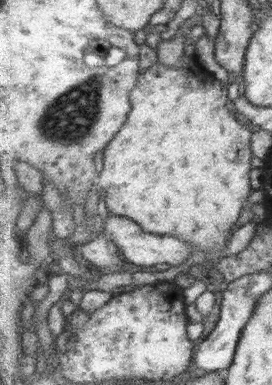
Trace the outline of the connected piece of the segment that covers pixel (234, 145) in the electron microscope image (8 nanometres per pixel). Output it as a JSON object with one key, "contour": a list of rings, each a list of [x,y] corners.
{"contour":[[[187,44],[185,45],[185,55],[184,55],[184,64],[183,68],[169,68],[165,65],[158,64],[156,62],[155,65],[152,65],[145,71],[141,72],[138,84],[132,89],[132,102],[133,107],[132,111],[133,113],[129,112],[128,119],[125,120],[125,129],[121,129],[121,133],[117,133],[117,137],[115,139],[112,139],[111,143],[107,145],[105,148],[103,154],[103,166],[104,169],[100,172],[100,183],[101,187],[105,190],[105,203],[107,205],[107,209],[111,215],[115,216],[123,216],[128,217],[129,219],[132,219],[133,221],[136,221],[139,223],[139,225],[143,228],[143,231],[146,231],[147,233],[156,233],[157,235],[174,235],[175,237],[180,237],[183,241],[188,241],[192,247],[194,247],[195,253],[205,253],[206,261],[203,261],[202,263],[213,261],[214,259],[217,259],[217,257],[224,257],[223,253],[225,253],[225,247],[227,247],[227,243],[229,243],[229,239],[233,237],[233,227],[235,227],[235,223],[239,221],[239,217],[241,217],[241,210],[243,207],[245,207],[247,202],[247,197],[251,195],[251,192],[254,191],[253,188],[251,188],[251,169],[253,169],[253,165],[251,165],[251,159],[253,159],[253,150],[252,150],[252,132],[249,130],[249,124],[247,124],[244,120],[242,120],[233,110],[231,103],[229,102],[229,99],[227,99],[227,90],[226,88],[223,88],[223,86],[220,86],[218,82],[215,81],[215,79],[209,75],[206,71],[204,71],[201,68],[201,65],[197,62],[197,58],[195,58],[195,44]]]}

